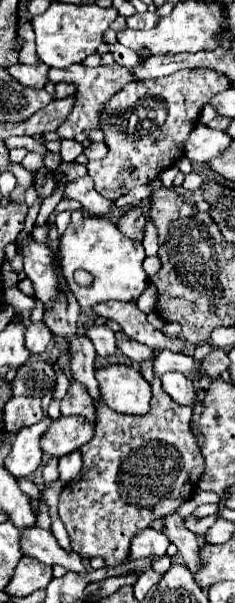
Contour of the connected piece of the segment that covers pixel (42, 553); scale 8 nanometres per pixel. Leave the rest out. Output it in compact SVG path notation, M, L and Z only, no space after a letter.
M37 525L21 531L21 551L23 551L23 555L33 557L45 565L61 565L67 571L75 571L81 575L87 573L81 563L81 555L63 551L59 547L57 539L53 537L53 533L45 531Z

